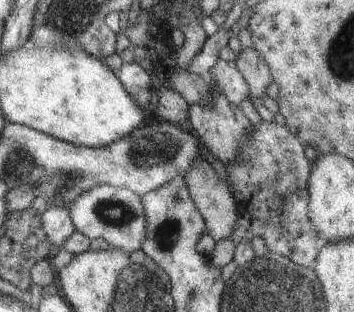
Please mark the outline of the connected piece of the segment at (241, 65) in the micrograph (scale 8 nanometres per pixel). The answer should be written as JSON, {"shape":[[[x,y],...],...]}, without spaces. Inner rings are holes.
{"shape":[[[252,48],[241,49],[237,54],[235,67],[247,85],[247,98],[262,101],[261,97],[264,94],[272,92],[269,69]]]}

